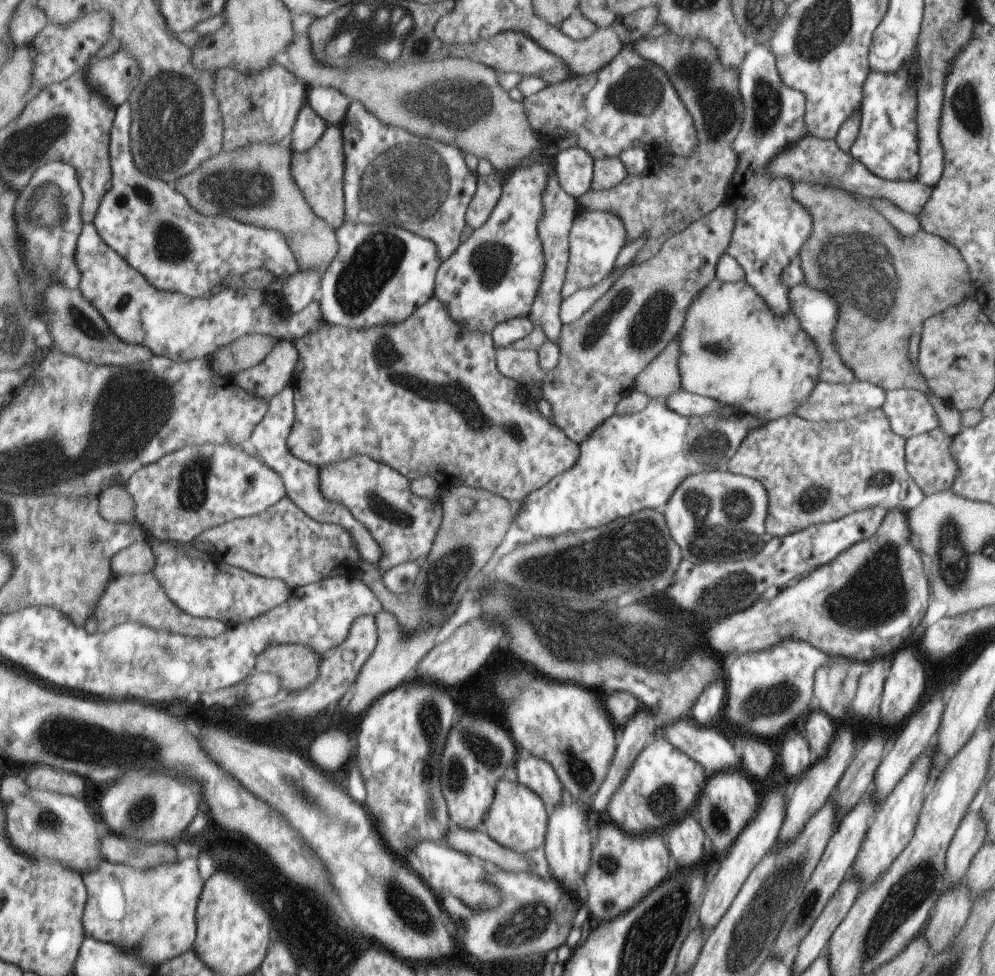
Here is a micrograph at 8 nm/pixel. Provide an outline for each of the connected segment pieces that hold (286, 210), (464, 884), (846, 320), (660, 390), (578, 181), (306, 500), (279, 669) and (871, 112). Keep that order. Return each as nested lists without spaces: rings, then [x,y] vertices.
[[[253,144],[243,150],[226,151],[206,161],[196,172],[185,176],[178,181],[178,189],[184,196],[200,208],[206,216],[224,216],[230,214],[244,224],[259,226],[260,228],[276,229],[284,233],[291,241],[298,258],[299,270],[320,270],[324,278],[329,266],[336,262],[341,251],[340,240],[336,234],[337,229],[320,218],[312,205],[308,202],[303,189],[299,187],[295,177],[292,176],[292,145],[286,144]]]
[[[422,840],[420,844],[416,844],[416,848],[412,848],[412,852],[406,852],[405,860],[410,870],[413,870],[422,882],[428,882],[428,886],[432,888],[432,892],[436,892],[438,898],[442,896],[446,900],[448,896],[452,896],[454,900],[458,898],[458,902],[464,902],[466,906],[480,906],[480,908],[492,908],[498,902],[496,890],[488,886],[486,878],[482,878],[483,863],[475,861],[464,852],[448,848],[444,842]]]
[[[796,183],[792,196],[813,215],[811,235],[798,252],[804,284],[811,289],[826,290],[838,301],[836,348],[848,368],[854,372],[855,379],[870,382],[885,391],[907,387],[930,394],[918,366],[913,365],[907,357],[909,341],[932,316],[940,316],[942,312],[964,304],[964,300],[975,298],[970,266],[963,254],[943,237],[922,228],[914,236],[902,236],[882,213],[876,209],[862,208],[858,199],[842,188]]]
[[[672,340],[642,372],[636,376],[636,390],[654,398],[666,399],[682,387],[678,368],[680,343]]]
[[[570,147],[559,151],[556,158],[557,178],[564,192],[578,198],[591,190],[592,156],[582,147]]]
[[[293,385],[286,387],[284,392],[280,392],[275,396],[270,404],[271,411],[268,412],[267,418],[264,419],[262,424],[256,428],[249,443],[249,447],[262,458],[266,464],[271,465],[276,472],[283,476],[287,483],[287,496],[296,501],[304,512],[315,517],[316,520],[324,522],[324,524],[339,524],[342,528],[347,528],[355,536],[356,548],[360,553],[360,558],[372,564],[378,565],[378,562],[383,558],[383,547],[379,544],[374,537],[374,534],[366,527],[365,524],[360,524],[356,520],[356,516],[351,508],[346,508],[344,504],[336,504],[332,502],[322,492],[322,474],[320,474],[320,467],[310,462],[300,460],[295,452],[292,452],[291,447],[291,434],[295,427],[297,406],[296,406],[296,392]]]
[[[276,644],[259,659],[257,670],[278,674],[282,688],[303,691],[320,678],[323,656],[305,644]]]
[[[871,71],[864,92],[860,130],[849,153],[878,178],[892,182],[916,181],[921,156],[919,100],[914,81],[892,72]]]

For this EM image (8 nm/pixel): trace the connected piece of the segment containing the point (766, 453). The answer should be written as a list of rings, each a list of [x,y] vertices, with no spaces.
[[[881,408],[831,423],[812,422],[794,414],[771,419],[764,428],[756,428],[728,461],[728,471],[763,482],[770,502],[768,532],[773,537],[783,537],[864,509],[882,507],[889,511],[900,509],[908,512],[918,507],[925,496],[923,489],[918,488],[908,474],[906,442],[903,436],[892,430],[888,416]]]

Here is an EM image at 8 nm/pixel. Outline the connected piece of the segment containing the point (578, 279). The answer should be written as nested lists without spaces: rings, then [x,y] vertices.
[[[578,208],[570,232],[570,262],[567,263],[566,282],[563,283],[563,299],[582,288],[592,288],[600,284],[614,270],[616,258],[626,244],[626,225],[617,213]]]

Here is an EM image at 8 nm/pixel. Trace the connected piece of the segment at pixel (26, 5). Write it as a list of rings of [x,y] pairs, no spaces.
[[[23,1],[16,12],[16,20],[12,22],[12,36],[18,48],[26,48],[32,44],[44,32],[49,20],[49,14],[38,4]]]

